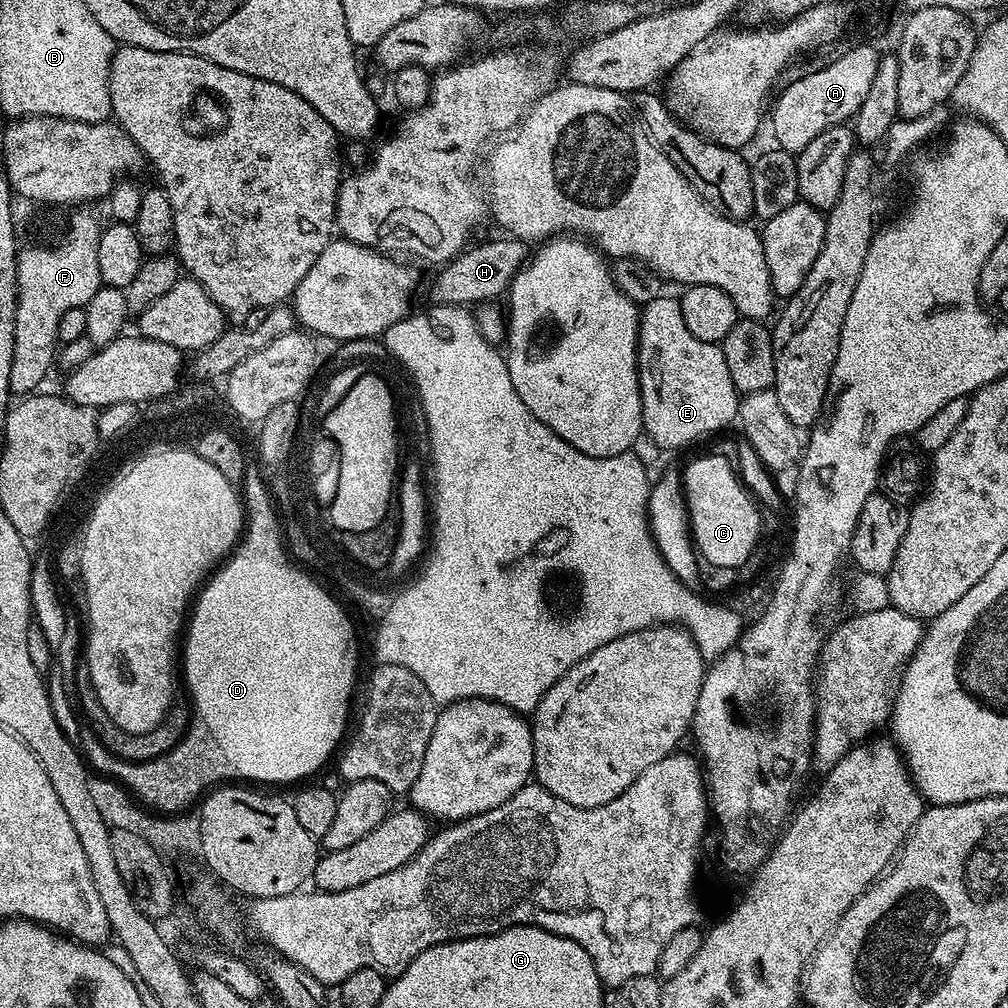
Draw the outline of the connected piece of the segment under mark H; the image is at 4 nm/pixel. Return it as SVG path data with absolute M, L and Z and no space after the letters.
M515 238L504 239L508 240L488 240L485 244L473 243L465 247L459 256L443 265L428 288L431 303L479 306L487 302L499 301L511 288L517 274L524 269L530 259L530 248L525 241Z

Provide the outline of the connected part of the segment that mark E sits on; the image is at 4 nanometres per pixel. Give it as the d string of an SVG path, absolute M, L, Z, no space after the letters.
M661 294L643 305L638 362L644 432L660 448L684 448L711 432L722 431L737 419L742 396L734 386L734 378L730 378L724 349L690 334L675 295Z

